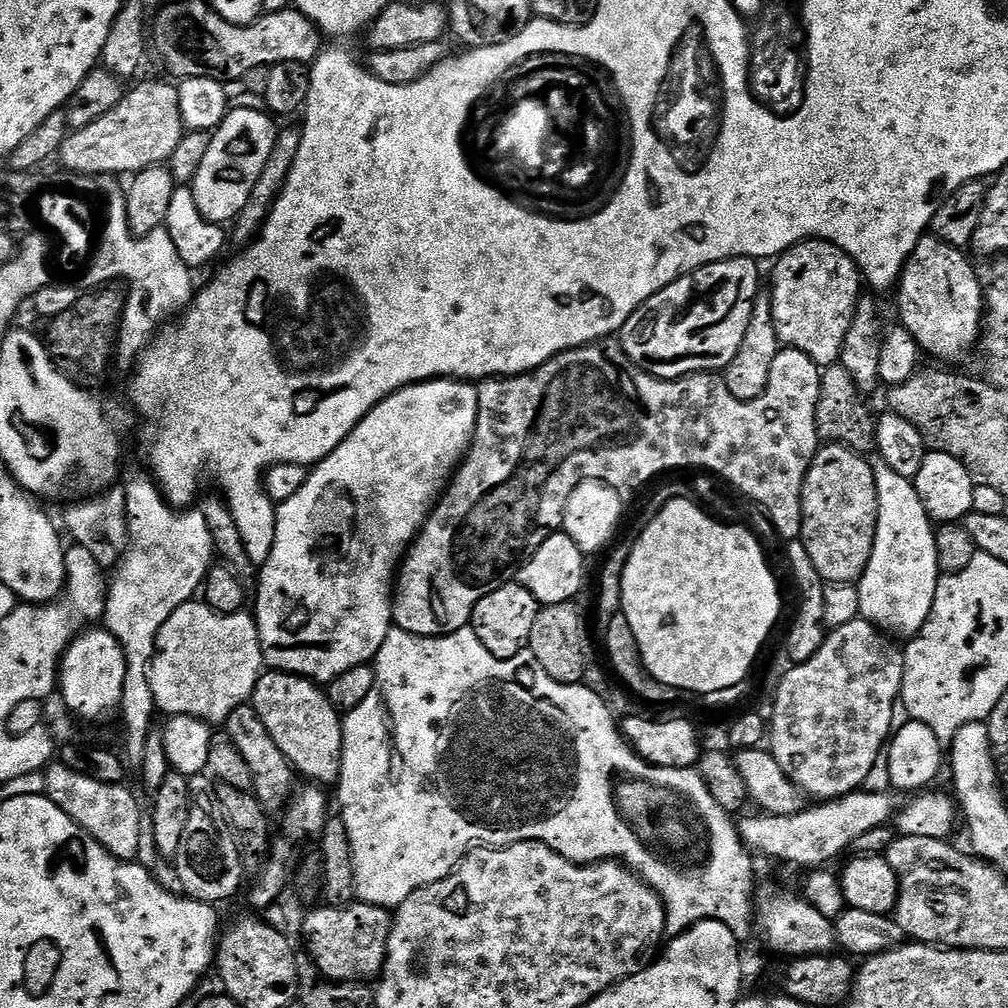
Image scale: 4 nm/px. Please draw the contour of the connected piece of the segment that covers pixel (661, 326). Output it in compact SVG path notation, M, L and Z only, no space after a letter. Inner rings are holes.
M738 256L731 260L719 260L713 264L704 264L701 268L693 268L691 272L679 276L674 283L666 285L661 292L655 292L641 308L634 310L634 314L630 314L630 318L626 318L626 322L620 327L618 333L620 348L630 358L632 364L636 364L643 372L649 372L657 380L680 380L683 376L719 373L727 368L730 362L734 362L734 354L738 354L738 350L742 346L742 340L746 338L746 326L750 326L754 302L757 296L761 295L760 268L756 264L759 263L755 259Z

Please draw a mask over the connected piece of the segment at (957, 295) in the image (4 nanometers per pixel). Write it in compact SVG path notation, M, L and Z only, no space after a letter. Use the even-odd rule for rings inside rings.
M925 234L916 244L916 249L904 264L900 273L898 289L900 288L900 320L899 323L915 338L925 353L937 356L940 360L956 360L963 352L977 347L982 336L982 321L986 315L984 307L984 289L980 277L974 271L972 264L964 257L965 253L954 245L940 240L937 236Z

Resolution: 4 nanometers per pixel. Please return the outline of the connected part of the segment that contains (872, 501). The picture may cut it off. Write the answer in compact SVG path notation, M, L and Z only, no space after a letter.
M824 444L812 460L804 483L800 535L814 570L830 584L856 584L870 562L878 522L878 494L872 464L840 444Z

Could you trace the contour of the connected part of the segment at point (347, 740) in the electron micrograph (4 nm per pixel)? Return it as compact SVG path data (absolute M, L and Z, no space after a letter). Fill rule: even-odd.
M393 626L386 634L386 642L382 642L382 646L378 650L374 661L376 670L376 681L374 682L374 690L370 690L370 694L366 697L366 702L362 702L362 706L358 706L352 712L347 713L343 717L344 725L344 758L340 767L340 778L338 781L338 789L340 788L340 812L339 815L346 822L346 830L350 834L350 846L352 847L352 857L354 858L354 882L356 883L356 900L365 904L373 904L379 908L395 910L399 908L402 902L406 902L406 898L410 898L410 894L419 888L430 886L434 882L438 882L442 878L446 878L456 865L477 846L487 846L490 848L506 848L509 844L521 844L522 842L530 842L535 840L544 844L550 850L554 850L560 856L566 857L568 860L574 861L576 864L598 864L601 862L623 862L627 867L635 870L645 881L655 881L656 876L656 860L657 857L653 853L642 850L632 839L632 835L628 833L628 828L624 823L620 823L618 812L610 803L610 778L607 776L607 767L604 760L610 759L610 762L628 762L633 758L628 755L629 745L626 743L621 729L618 727L618 720L615 720L613 709L610 707L609 701L602 699L598 694L594 694L594 690L585 688L583 683L563 684L554 678L550 678L550 674L546 674L546 670L542 670L542 666L538 666L538 658L534 658L534 654L530 650L525 650L517 654L509 660L499 660L490 654L490 650L486 650L486 646L482 646L482 642L478 638L478 634L474 634L474 630L469 626L450 633L449 636L415 636L406 630ZM564 800L576 800L576 804L592 804L592 808L584 808L584 816L564 816Z

